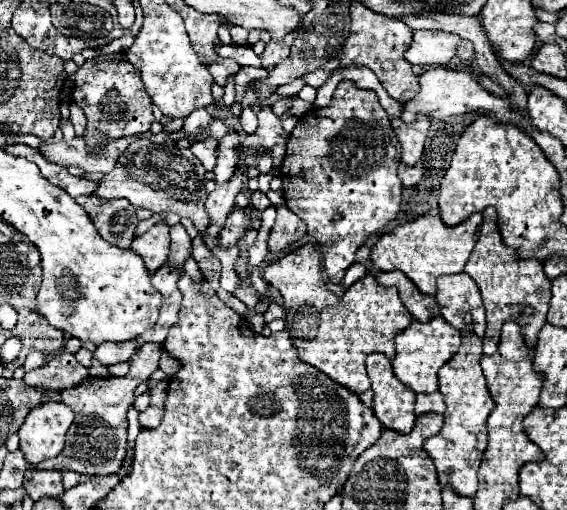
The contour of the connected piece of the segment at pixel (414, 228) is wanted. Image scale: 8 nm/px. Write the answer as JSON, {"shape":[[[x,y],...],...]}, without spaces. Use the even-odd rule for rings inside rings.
{"shape":[[[482,213],[470,215],[470,219],[466,219],[456,227],[444,225],[442,219],[436,215],[420,215],[414,221],[406,221],[394,227],[390,233],[380,235],[370,249],[370,259],[378,271],[400,269],[422,293],[434,295],[436,279],[440,275],[452,275],[464,271],[464,265],[476,245],[480,223]]]}

